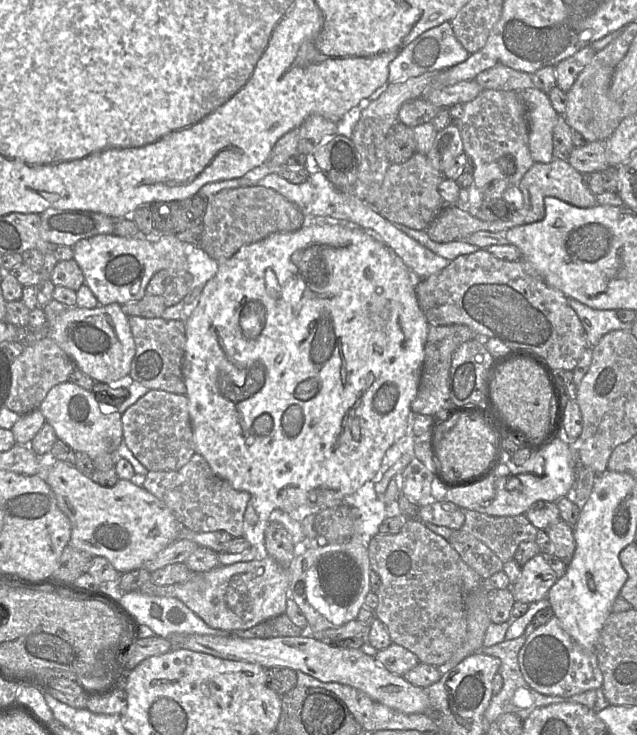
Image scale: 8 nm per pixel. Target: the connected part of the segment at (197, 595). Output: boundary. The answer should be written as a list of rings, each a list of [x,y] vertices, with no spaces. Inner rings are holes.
[[[267,556],[262,560],[238,562],[195,573],[189,580],[179,584],[158,586],[148,582],[138,591],[151,596],[177,598],[211,628],[233,631],[247,630],[284,614],[289,585],[288,569]]]

